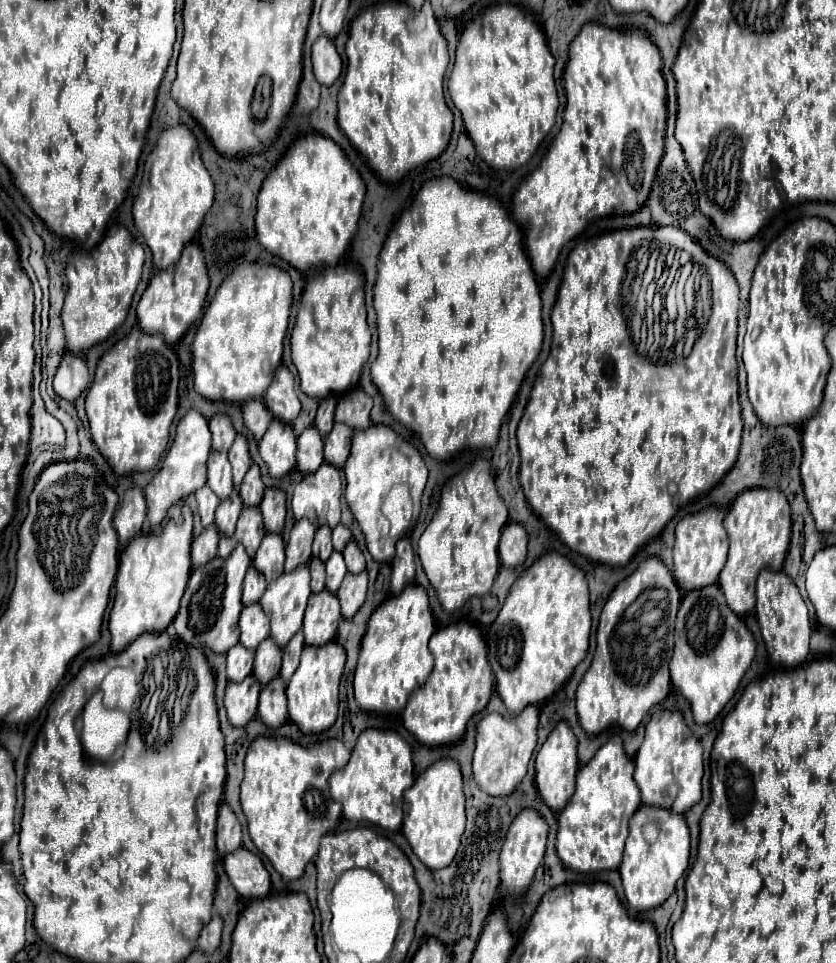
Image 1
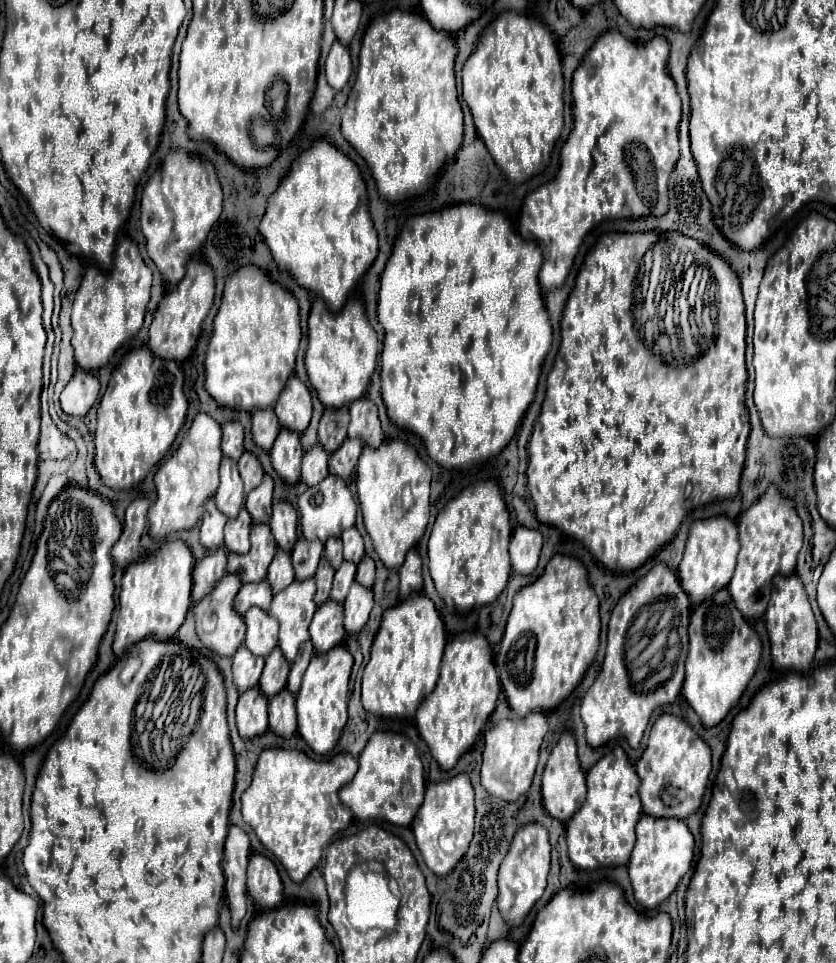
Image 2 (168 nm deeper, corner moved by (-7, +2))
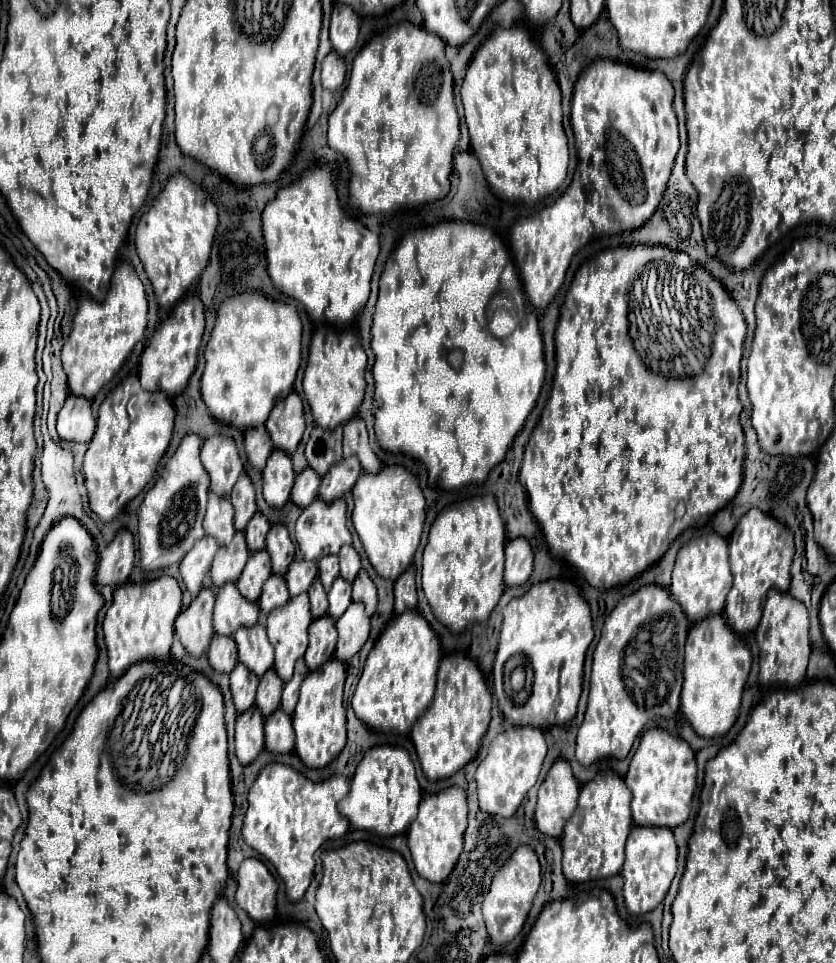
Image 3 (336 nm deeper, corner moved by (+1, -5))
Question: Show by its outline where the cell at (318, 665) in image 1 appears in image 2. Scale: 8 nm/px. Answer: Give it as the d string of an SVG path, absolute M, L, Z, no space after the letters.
M336 646L326 654L314 654L314 658L306 668L302 688L296 696L298 734L316 754L330 752L346 726L350 670L352 670L352 654L344 646Z

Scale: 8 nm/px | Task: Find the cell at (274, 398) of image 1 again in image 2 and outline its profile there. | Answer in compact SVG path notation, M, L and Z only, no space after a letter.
M292 376L282 390L274 412L284 428L292 428L294 432L302 434L312 418L312 396L310 390L298 380L298 376Z

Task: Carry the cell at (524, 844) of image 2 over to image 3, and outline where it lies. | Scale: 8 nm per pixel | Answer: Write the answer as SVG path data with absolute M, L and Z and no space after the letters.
M520 845L512 857L508 859L508 863L504 867L500 867L500 871L494 875L490 891L482 903L482 913L486 919L486 927L488 927L488 935L492 939L494 945L504 945L510 943L522 929L528 911L532 907L532 901L538 893L540 887L540 861L538 855L534 851L534 847L530 845Z

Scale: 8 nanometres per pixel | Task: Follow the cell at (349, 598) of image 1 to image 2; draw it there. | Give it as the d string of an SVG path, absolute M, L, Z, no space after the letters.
M358 582L352 584L348 598L344 600L344 628L348 634L358 634L366 626L372 612L372 592Z

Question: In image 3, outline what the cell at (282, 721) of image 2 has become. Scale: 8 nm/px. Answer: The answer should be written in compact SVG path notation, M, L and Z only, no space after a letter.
M278 709L266 717L264 731L266 731L266 749L268 751L272 751L272 753L292 751L292 747L294 747L292 719L282 709Z

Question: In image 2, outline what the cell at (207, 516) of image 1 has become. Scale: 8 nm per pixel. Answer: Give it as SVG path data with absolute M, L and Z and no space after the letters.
M208 500L206 504L206 514L200 526L200 544L204 546L206 552L214 552L218 548L222 548L224 544L224 524L226 524L226 516L214 506L214 500Z

